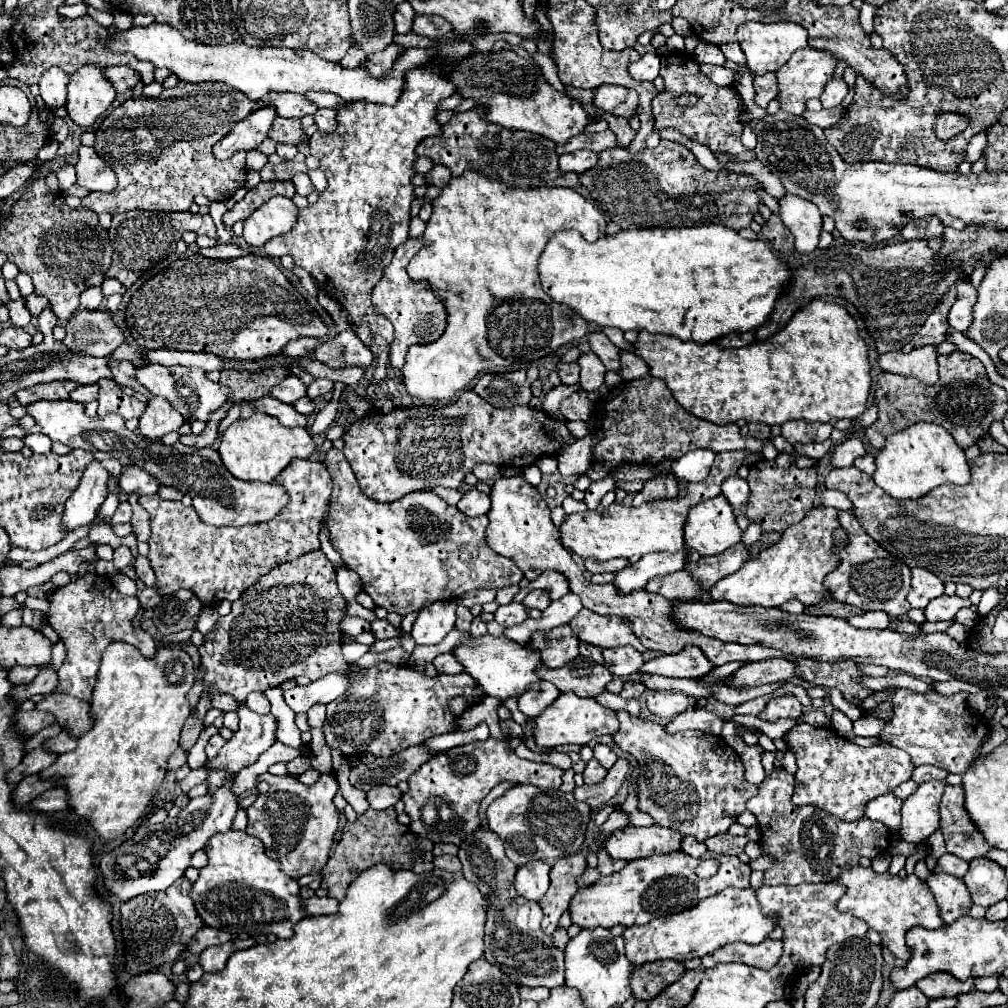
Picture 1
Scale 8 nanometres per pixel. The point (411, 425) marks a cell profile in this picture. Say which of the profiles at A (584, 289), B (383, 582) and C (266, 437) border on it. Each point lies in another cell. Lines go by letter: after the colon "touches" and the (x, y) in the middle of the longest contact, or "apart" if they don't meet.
A: apart
B: touches (366, 494)
C: apart

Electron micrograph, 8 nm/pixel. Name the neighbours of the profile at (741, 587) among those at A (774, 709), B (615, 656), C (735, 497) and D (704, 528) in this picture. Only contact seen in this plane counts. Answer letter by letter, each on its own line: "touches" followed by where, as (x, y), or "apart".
A: apart
B: apart
C: apart
D: apart

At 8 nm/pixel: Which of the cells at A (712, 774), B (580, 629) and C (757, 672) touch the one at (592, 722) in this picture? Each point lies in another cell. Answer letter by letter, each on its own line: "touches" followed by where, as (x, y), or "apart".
A: touches (619, 723)
B: apart
C: apart

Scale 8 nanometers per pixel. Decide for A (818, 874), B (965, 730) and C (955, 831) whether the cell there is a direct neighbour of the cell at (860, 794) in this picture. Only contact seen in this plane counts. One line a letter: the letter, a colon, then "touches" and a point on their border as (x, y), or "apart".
A: touches (819, 808)
B: touches (903, 750)
C: apart

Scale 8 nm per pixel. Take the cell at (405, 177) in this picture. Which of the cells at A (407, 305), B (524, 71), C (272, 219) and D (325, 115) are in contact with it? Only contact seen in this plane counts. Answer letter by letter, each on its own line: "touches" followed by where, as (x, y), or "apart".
A: touches (389, 261)
B: touches (456, 66)
C: touches (283, 233)
D: touches (335, 127)

